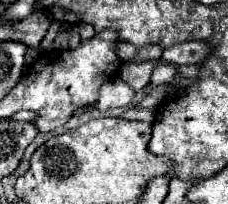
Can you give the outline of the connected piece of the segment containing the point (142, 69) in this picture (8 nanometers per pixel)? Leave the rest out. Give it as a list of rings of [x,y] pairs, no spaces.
[[[131,62],[131,64],[123,64],[119,70],[119,78],[126,84],[129,84],[133,90],[141,90],[149,84],[153,72],[153,64],[151,62]]]

